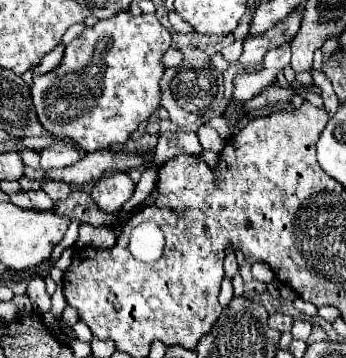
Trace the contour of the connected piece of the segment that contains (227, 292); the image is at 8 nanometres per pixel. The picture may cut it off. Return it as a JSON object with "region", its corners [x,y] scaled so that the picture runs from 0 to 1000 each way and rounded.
{"region":[[[653,771],[653,777],[642,782],[642,810],[636,810],[636,832],[630,832],[630,838],[636,838],[636,855],[642,855],[642,860],[653,860],[653,855],[659,855],[659,844],[671,838],[671,827],[676,827],[671,777],[659,777],[659,771]]]}

